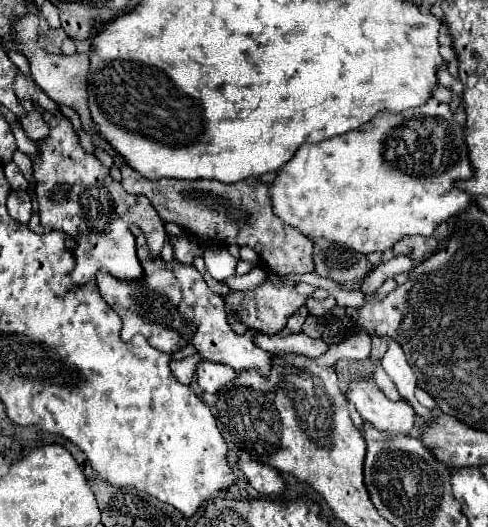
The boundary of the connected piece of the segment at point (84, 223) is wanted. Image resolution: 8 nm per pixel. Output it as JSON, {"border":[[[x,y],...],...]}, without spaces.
{"border":[[[39,106],[35,108],[51,126],[49,136],[37,142],[41,154],[39,160],[33,162],[41,224],[47,230],[63,230],[75,238],[77,264],[69,274],[71,280],[75,286],[83,286],[83,282],[93,282],[99,270],[127,282],[141,280],[143,268],[137,258],[137,240],[131,232],[131,224],[147,230],[147,236],[151,238],[155,234],[167,238],[159,214],[145,196],[127,194],[123,186],[109,176],[109,168],[103,166],[95,154],[89,154],[79,146],[79,138],[65,116],[45,112]]]}

